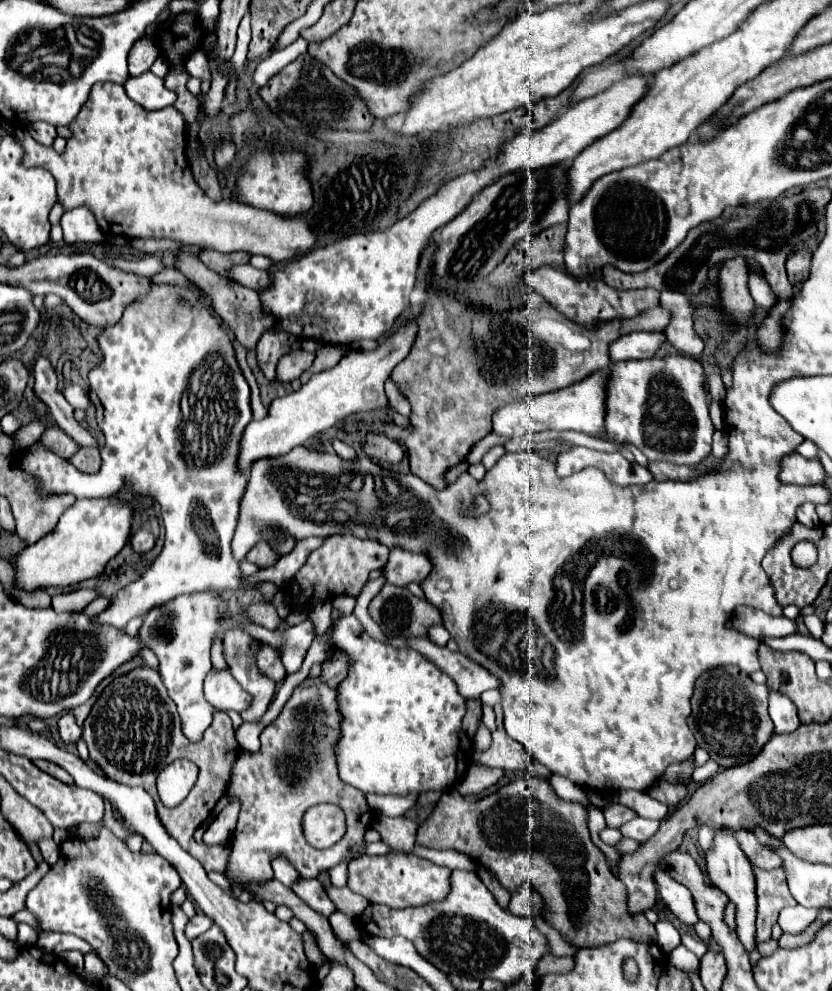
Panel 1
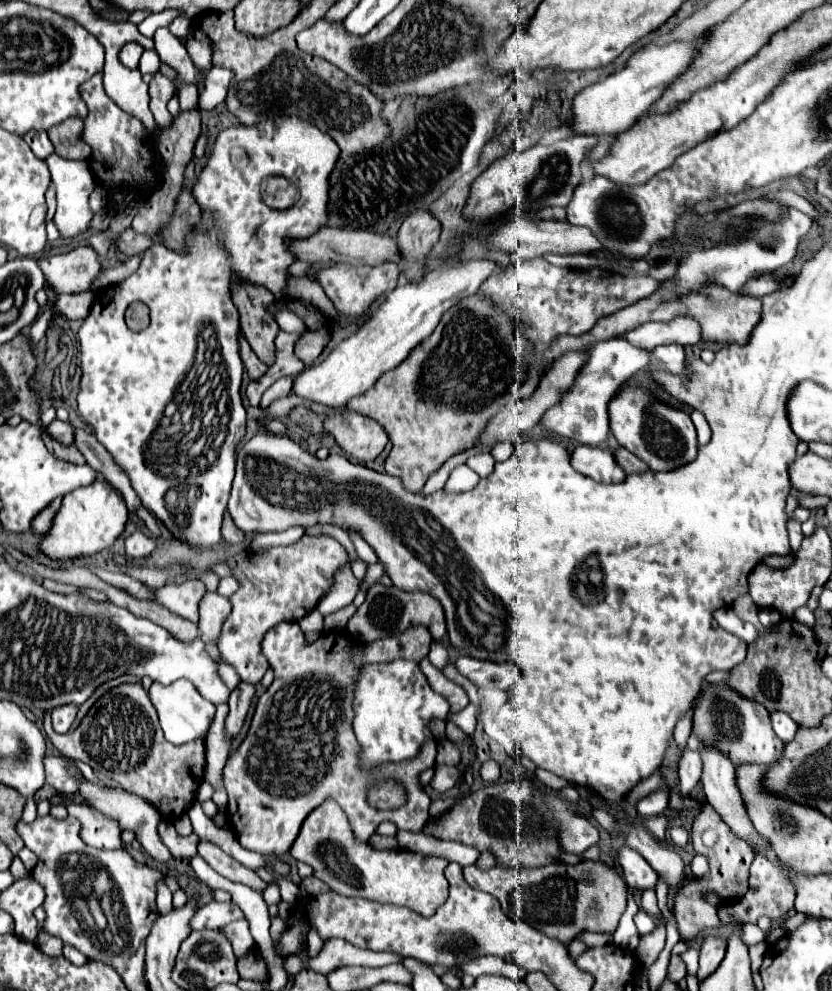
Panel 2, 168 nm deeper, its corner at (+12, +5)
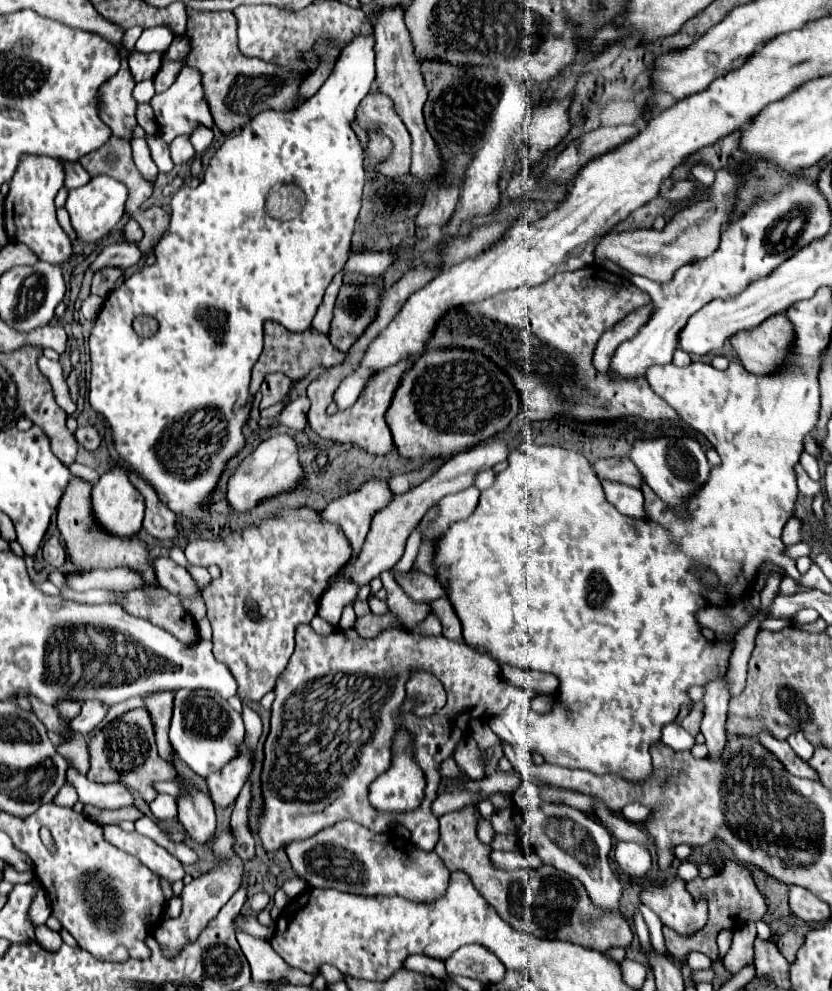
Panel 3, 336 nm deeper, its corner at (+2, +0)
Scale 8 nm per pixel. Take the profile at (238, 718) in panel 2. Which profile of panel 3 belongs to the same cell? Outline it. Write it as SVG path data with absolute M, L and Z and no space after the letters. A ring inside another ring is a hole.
M242 746L242 756L234 760L234 764L228 764L226 768L222 768L222 772L210 774L206 778L206 786L210 790L210 798L214 806L228 808L230 804L234 804L248 774L250 774L248 750L246 746Z

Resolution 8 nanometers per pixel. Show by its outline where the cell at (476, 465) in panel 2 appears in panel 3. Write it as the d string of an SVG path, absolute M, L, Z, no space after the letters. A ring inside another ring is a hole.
M486 470L486 472L480 472L474 476L474 486L478 490L486 490L492 482L494 482L494 470Z

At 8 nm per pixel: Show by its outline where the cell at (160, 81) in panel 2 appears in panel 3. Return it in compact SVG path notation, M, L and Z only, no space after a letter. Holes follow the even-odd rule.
M164 62L162 68L158 70L158 74L154 76L154 88L156 88L156 92L168 90L174 84L178 72L180 72L180 62Z

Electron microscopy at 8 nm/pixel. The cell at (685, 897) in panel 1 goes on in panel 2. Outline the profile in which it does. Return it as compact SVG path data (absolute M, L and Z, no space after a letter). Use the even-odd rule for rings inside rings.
M620 847L616 861L622 867L624 879L632 889L656 889L658 873L636 851L632 851L630 847Z

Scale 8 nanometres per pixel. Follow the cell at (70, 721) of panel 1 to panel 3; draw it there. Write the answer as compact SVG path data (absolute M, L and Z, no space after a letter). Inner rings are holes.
M86 700L82 704L82 712L72 720L72 728L84 734L90 734L96 730L96 726L102 722L102 718L108 714L108 706L100 700Z

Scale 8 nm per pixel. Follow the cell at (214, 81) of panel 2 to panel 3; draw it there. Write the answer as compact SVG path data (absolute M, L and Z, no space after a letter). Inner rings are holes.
M182 68L182 72L178 74L178 80L162 94L156 94L150 100L150 106L156 114L156 122L158 122L158 136L170 144L176 136L192 136L192 132L200 126L206 128L214 128L214 120L212 114L208 110L208 104L202 96L202 76L198 76L198 72L194 72L192 68Z

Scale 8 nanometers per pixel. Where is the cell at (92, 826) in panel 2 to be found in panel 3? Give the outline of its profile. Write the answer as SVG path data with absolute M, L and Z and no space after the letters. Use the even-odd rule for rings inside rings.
M108 824L102 828L104 828L104 836L110 844L114 844L116 848L122 848L124 852L136 856L154 874L166 878L168 882L176 882L176 880L184 878L182 862L178 858L174 858L172 854L168 854L154 840L150 840L138 832L124 832L116 824Z

